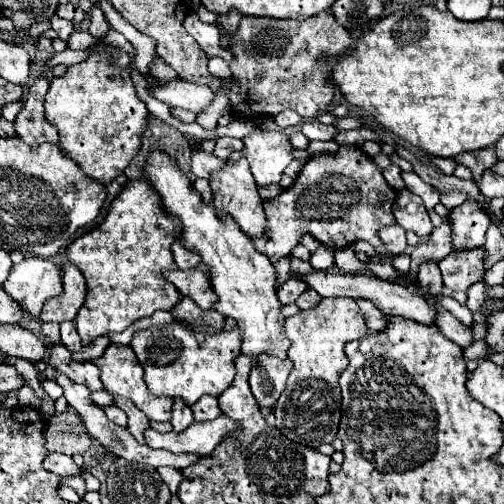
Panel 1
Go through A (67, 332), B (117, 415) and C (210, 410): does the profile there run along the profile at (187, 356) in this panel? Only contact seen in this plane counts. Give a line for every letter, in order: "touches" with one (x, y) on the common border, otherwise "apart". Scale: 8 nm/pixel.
A: apart
B: apart
C: touches (205, 395)

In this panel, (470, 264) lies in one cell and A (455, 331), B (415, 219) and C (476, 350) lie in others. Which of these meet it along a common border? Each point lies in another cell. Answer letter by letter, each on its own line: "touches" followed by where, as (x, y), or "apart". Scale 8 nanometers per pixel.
A: apart
B: apart
C: apart

